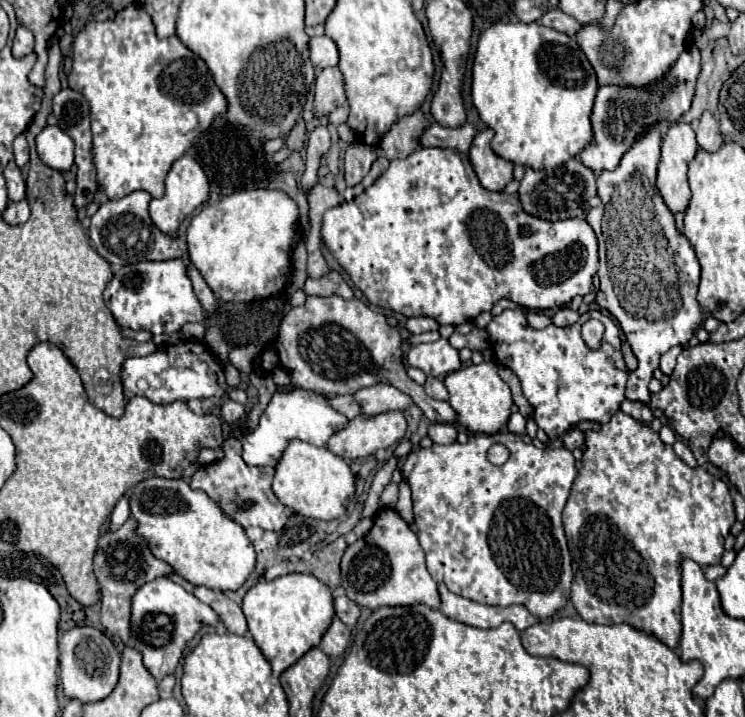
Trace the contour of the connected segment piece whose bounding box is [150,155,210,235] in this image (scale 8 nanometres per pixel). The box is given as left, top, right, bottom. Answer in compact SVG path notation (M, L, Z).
M184 155L172 165L172 169L166 177L164 197L150 201L150 217L162 233L172 235L172 233L178 231L180 223L188 215L192 215L198 207L202 207L208 201L208 197L210 197L210 183L208 183L208 177L206 177L204 169L200 169L200 163L192 155Z

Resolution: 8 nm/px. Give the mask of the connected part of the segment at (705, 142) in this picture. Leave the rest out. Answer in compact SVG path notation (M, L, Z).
M704 111L700 121L698 121L698 127L696 127L696 141L700 145L700 149L712 153L712 151L718 151L722 147L722 135L720 135L720 129L718 129L718 121L712 113Z

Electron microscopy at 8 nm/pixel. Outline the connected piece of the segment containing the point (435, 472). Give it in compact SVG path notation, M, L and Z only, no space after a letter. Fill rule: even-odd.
M512 433L470 435L464 445L432 445L412 451L406 457L402 477L412 489L418 541L426 553L426 567L436 583L444 583L452 593L482 605L524 605L538 619L550 619L566 605L570 599L572 565L562 511L576 477L572 451L564 447L538 449ZM494 443L502 443L510 451L510 459L504 465L492 465L486 459L486 449Z

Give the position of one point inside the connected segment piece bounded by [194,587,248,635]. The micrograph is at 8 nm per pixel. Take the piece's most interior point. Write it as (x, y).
(230, 613)

